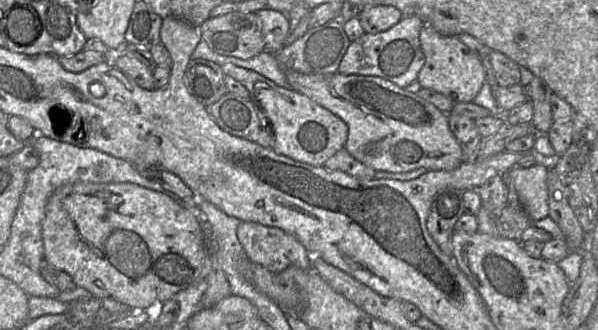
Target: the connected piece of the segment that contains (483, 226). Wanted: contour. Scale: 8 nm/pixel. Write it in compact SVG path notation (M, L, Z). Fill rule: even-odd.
M507 205L500 215L491 214L483 206L477 214L478 233L520 241L522 232L531 225L523 208Z

